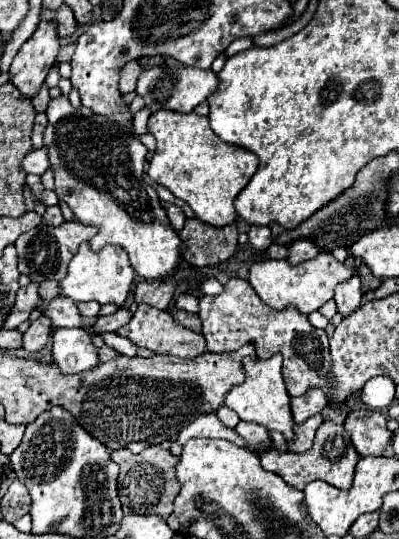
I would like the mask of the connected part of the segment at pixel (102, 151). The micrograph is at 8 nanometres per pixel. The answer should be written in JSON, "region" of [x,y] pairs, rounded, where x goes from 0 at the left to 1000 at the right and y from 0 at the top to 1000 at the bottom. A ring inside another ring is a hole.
{"region":[[[163,178],[123,186],[113,204],[123,226],[108,245],[113,271],[123,275],[128,315],[138,323],[138,356],[143,364],[183,390],[188,404],[203,416],[238,419],[243,434],[223,445],[233,468],[248,468],[258,456],[298,456],[323,471],[333,501],[363,519],[393,519],[419,508],[434,508],[454,494],[454,442],[424,419],[414,390],[404,390],[388,353],[358,334],[358,304],[368,275],[333,260],[328,249],[308,249],[293,234],[273,230],[263,219],[233,212],[223,200],[183,200]]]}

